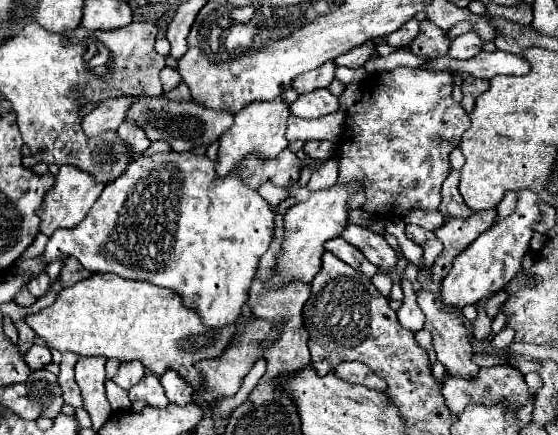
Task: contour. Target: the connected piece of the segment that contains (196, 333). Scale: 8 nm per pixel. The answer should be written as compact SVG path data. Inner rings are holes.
M101 272L61 290L55 304L37 314L29 314L25 322L49 348L61 354L73 352L83 358L105 356L117 358L119 362L139 360L157 376L165 370L177 370L195 390L203 384L195 364L203 358L217 358L223 354L235 332L235 324L219 330L205 328L197 312L185 308L183 300L173 290Z

